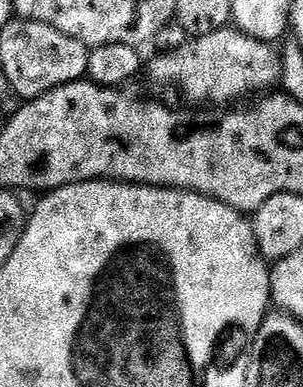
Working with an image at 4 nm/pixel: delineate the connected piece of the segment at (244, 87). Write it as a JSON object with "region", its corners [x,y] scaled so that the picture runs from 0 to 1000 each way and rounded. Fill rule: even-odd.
{"region":[[[766,67],[733,70],[726,80],[700,80],[620,103],[601,121],[531,142],[505,165],[488,165],[492,214],[505,225],[548,225],[558,235],[587,235],[624,266],[650,276],[743,276],[805,245],[835,245],[845,235],[888,235],[927,204],[927,142],[898,109],[848,101],[838,90],[812,90]]]}

